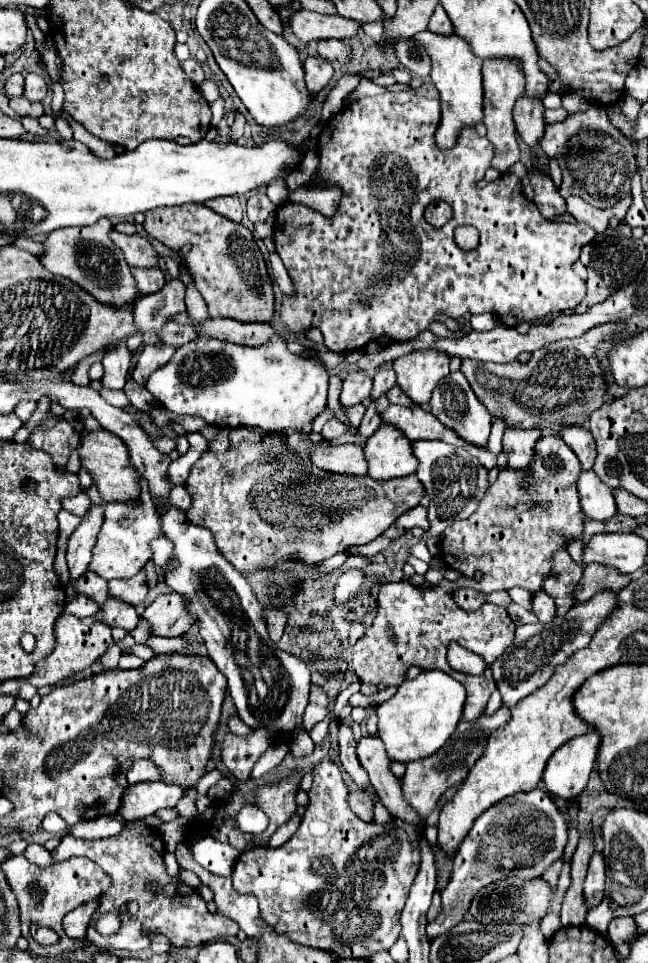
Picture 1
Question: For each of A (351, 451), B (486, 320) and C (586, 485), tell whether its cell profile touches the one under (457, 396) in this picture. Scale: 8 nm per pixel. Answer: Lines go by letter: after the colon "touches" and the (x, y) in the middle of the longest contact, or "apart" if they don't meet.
A: apart
B: apart
C: apart

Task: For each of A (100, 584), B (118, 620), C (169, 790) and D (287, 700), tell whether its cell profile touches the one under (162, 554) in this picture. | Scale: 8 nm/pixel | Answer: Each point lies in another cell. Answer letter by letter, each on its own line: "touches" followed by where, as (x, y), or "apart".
A: apart
B: apart
C: apart
D: touches (173, 552)

